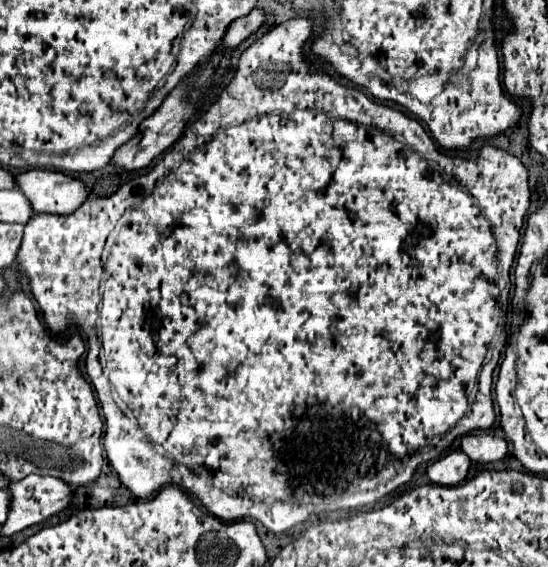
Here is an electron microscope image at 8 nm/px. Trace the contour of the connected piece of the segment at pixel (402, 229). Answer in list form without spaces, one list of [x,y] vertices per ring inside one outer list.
[[[294,18],[288,20],[276,28],[272,28],[268,34],[258,38],[252,46],[248,46],[238,60],[236,72],[232,80],[222,88],[222,92],[198,114],[198,118],[184,130],[182,138],[178,138],[172,148],[164,154],[162,160],[156,162],[156,166],[148,174],[140,174],[130,178],[116,194],[110,198],[94,198],[86,200],[78,210],[72,214],[34,214],[26,226],[24,226],[24,240],[18,252],[18,262],[24,268],[32,294],[36,302],[40,304],[44,312],[44,320],[52,332],[60,332],[66,328],[74,328],[74,324],[86,334],[88,338],[88,376],[90,382],[94,384],[102,414],[106,418],[106,434],[104,434],[104,450],[106,456],[112,464],[112,468],[118,472],[120,480],[130,488],[132,494],[138,498],[150,498],[152,494],[160,492],[164,486],[180,486],[184,488],[190,496],[198,498],[208,512],[212,512],[216,518],[232,522],[232,520],[258,520],[266,526],[266,530],[278,534],[284,532],[292,526],[302,524],[310,514],[324,512],[324,510],[338,510],[338,508],[356,508],[356,504],[370,504],[386,496],[388,492],[396,490],[398,486],[406,484],[414,470],[424,464],[432,462],[442,452],[456,440],[460,434],[472,432],[472,430],[488,430],[494,424],[494,406],[492,406],[492,372],[496,368],[498,356],[490,354],[492,340],[498,336],[498,326],[502,320],[502,312],[508,304],[508,292],[510,292],[510,266],[518,248],[518,238],[520,238],[520,228],[524,214],[530,206],[530,188],[528,188],[528,172],[524,164],[498,148],[484,146],[480,156],[474,160],[458,158],[448,152],[442,152],[428,132],[422,128],[422,124],[414,118],[408,118],[400,110],[382,106],[370,98],[366,98],[356,86],[350,84],[340,84],[334,78],[330,78],[324,72],[314,72],[308,68],[304,62],[302,54],[302,44],[312,34],[312,22],[308,18]]]

